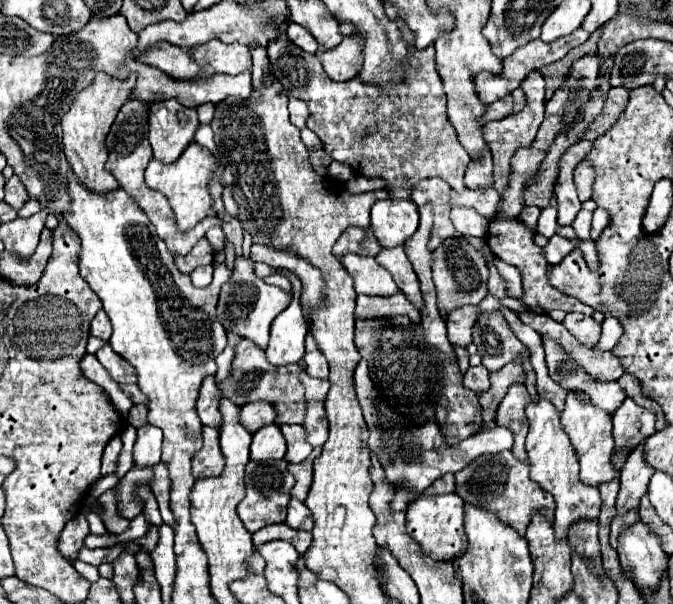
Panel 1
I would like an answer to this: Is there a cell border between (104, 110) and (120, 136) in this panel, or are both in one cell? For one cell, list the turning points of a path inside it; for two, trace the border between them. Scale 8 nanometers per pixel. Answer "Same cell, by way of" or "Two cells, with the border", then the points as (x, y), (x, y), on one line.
Two cells, with the border (119, 188), (119, 182), (105, 169), (106, 162), (108, 161), (106, 138), (110, 133), (112, 124), (119, 117), (118, 114), (121, 107), (130, 98)

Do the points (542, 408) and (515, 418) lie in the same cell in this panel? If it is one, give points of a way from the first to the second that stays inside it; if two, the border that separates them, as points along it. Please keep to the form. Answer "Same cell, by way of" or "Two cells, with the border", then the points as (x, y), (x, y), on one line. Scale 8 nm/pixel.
Two cells, with the border (528, 462), (528, 455), (525, 443), (529, 432), (529, 420), (527, 419), (525, 413), (525, 407), (530, 403), (531, 399)

